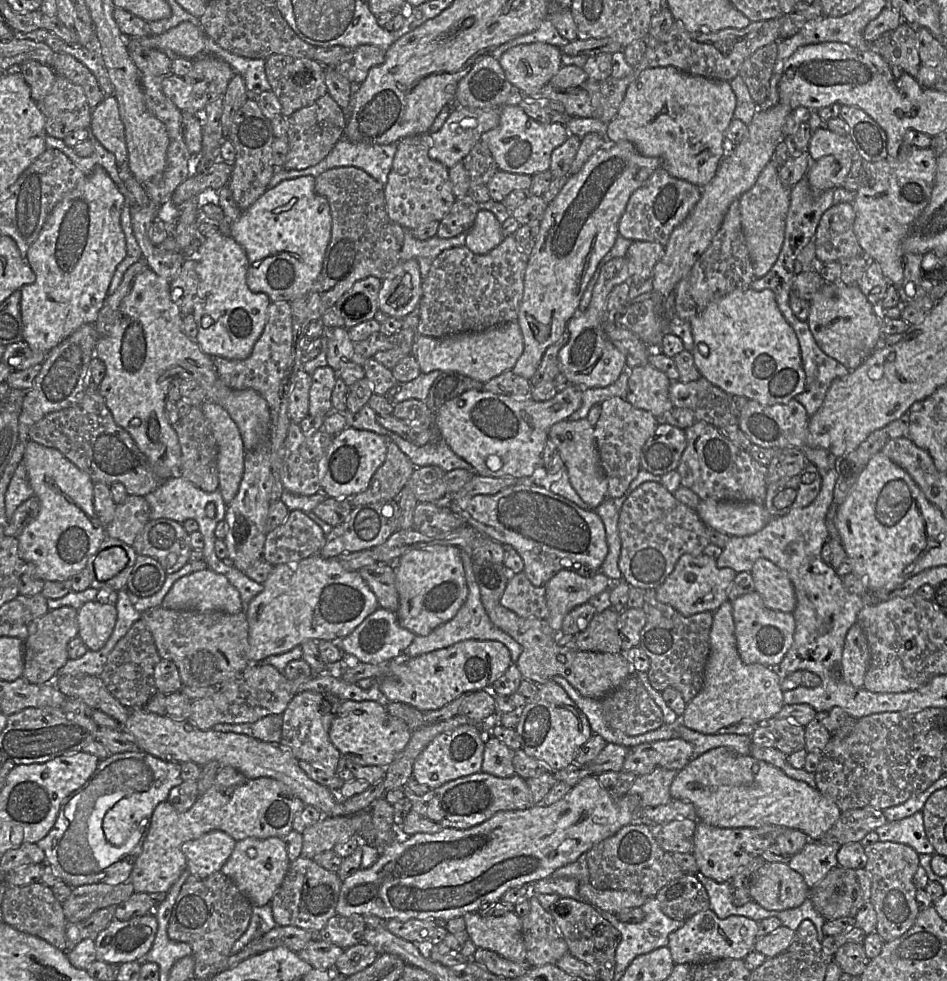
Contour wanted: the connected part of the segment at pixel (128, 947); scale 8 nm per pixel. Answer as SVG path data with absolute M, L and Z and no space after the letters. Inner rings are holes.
M154 913L121 921L114 919L95 939L97 960L110 964L142 961L158 930Z

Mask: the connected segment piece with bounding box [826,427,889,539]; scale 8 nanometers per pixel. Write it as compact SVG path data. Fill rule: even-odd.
M884 428L872 432L857 449L836 458L835 469L838 479L834 487L833 502L826 515L826 527L831 539L840 539L836 527L839 506L846 499L852 486L870 459L887 443L889 436Z

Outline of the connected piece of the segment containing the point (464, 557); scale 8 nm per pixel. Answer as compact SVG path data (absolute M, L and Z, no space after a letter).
M460 549L460 557L463 563L465 579L468 586L468 595L465 602L452 619L434 629L429 635L416 635L413 642L402 653L402 655L406 658L413 658L435 650L447 648L464 640L473 639L482 641L498 641L504 644L510 651L512 663L516 663L522 652L521 645L507 633L494 626L489 616L487 615L480 599L480 589L476 582L475 574L473 571L473 559L471 557L471 552L468 550Z

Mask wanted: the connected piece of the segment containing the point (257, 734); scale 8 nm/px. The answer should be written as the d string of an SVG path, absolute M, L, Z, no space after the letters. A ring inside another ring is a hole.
M267 715L253 723L217 724L212 729L222 732L244 734L263 742L280 744L282 734L282 715Z

